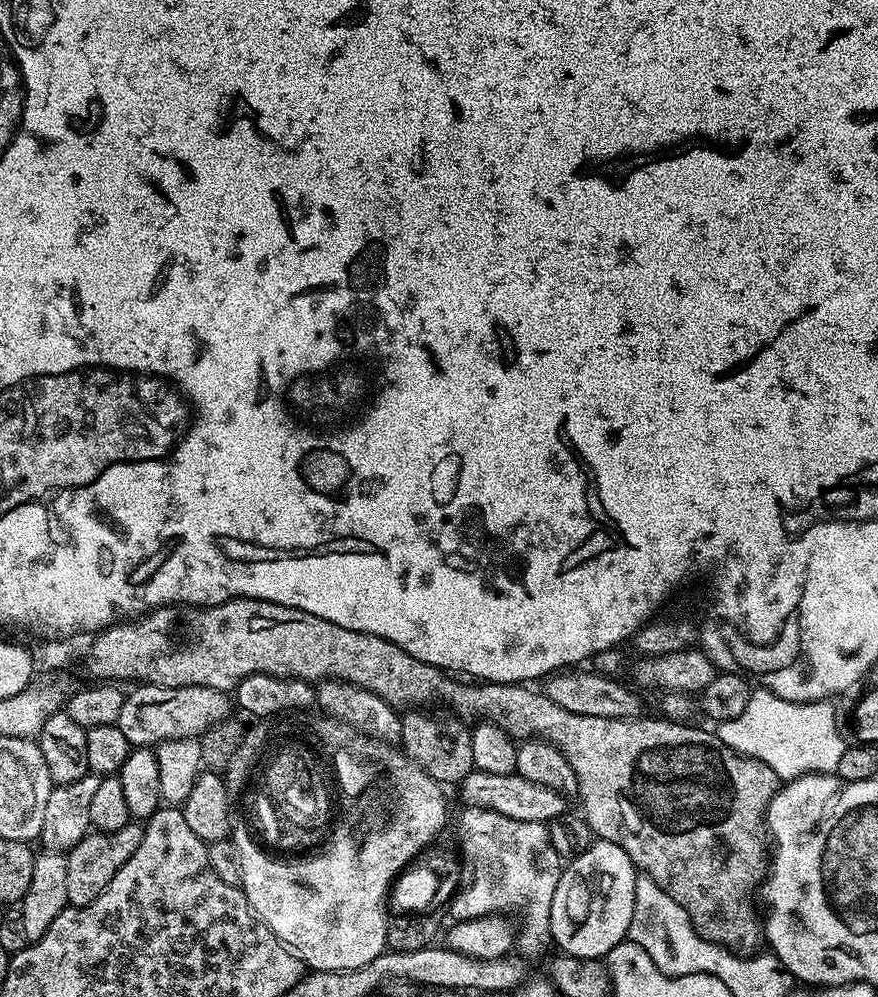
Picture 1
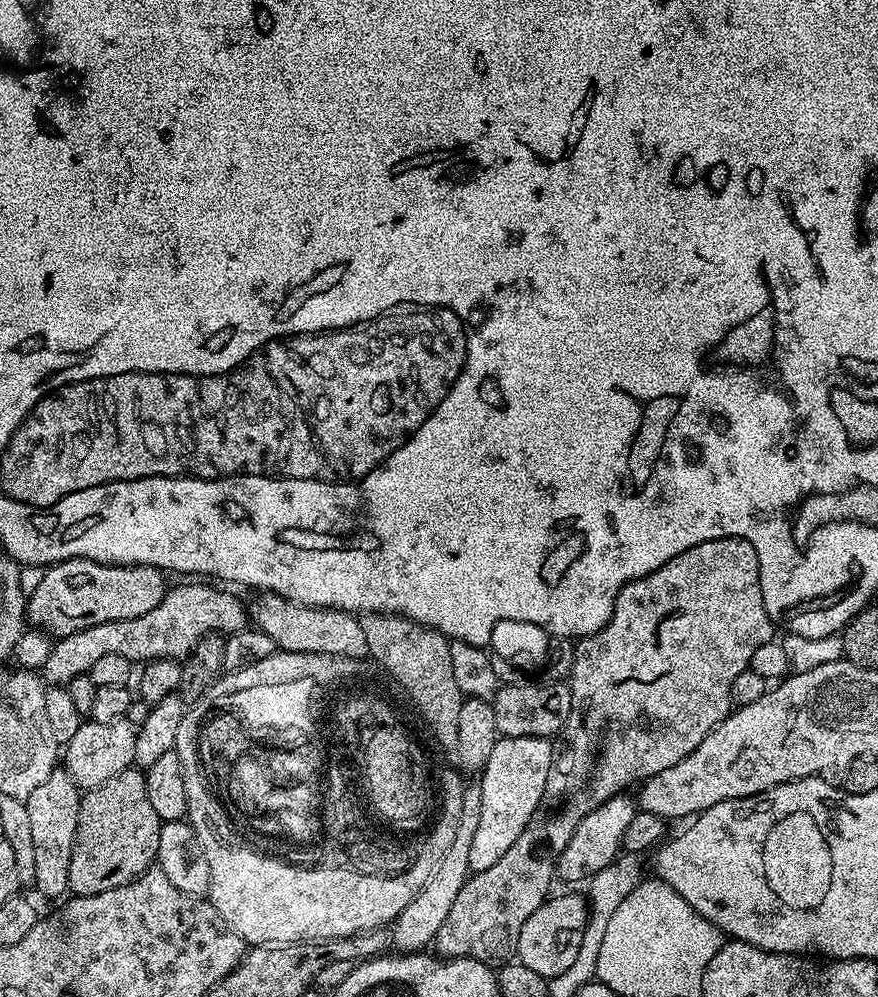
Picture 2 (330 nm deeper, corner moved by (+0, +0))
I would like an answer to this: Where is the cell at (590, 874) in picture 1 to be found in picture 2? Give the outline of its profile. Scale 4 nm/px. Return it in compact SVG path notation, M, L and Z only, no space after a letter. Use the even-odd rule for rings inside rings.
M583 895L555 896L545 899L544 904L538 906L538 910L534 910L534 914L530 914L530 918L526 918L526 923L522 926L522 934L518 934L518 946L516 947L516 956L519 963L530 966L530 970L534 970L534 974L545 978L551 978L569 970L574 960L578 958L582 934L587 926L589 914L589 903Z

